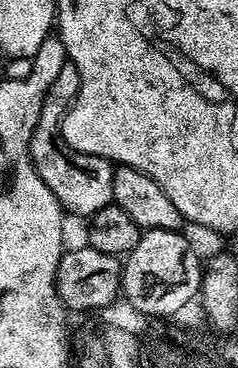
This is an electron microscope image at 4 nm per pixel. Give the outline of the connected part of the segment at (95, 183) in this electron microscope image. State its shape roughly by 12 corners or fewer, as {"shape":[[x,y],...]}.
{"shape":[[68,62],[46,92],[30,161],[69,215],[113,201],[114,168],[62,140],[80,74]]}

